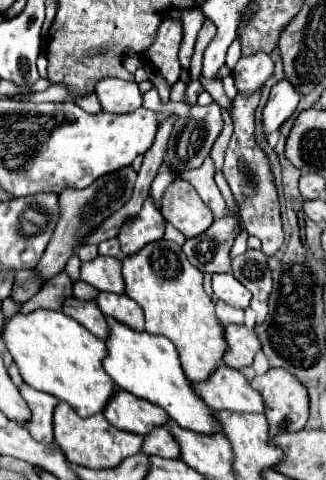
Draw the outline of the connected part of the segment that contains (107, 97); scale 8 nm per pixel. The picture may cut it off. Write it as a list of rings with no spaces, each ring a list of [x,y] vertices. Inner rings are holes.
[[[106,77],[96,83],[94,93],[106,113],[130,113],[142,105],[138,83]]]

